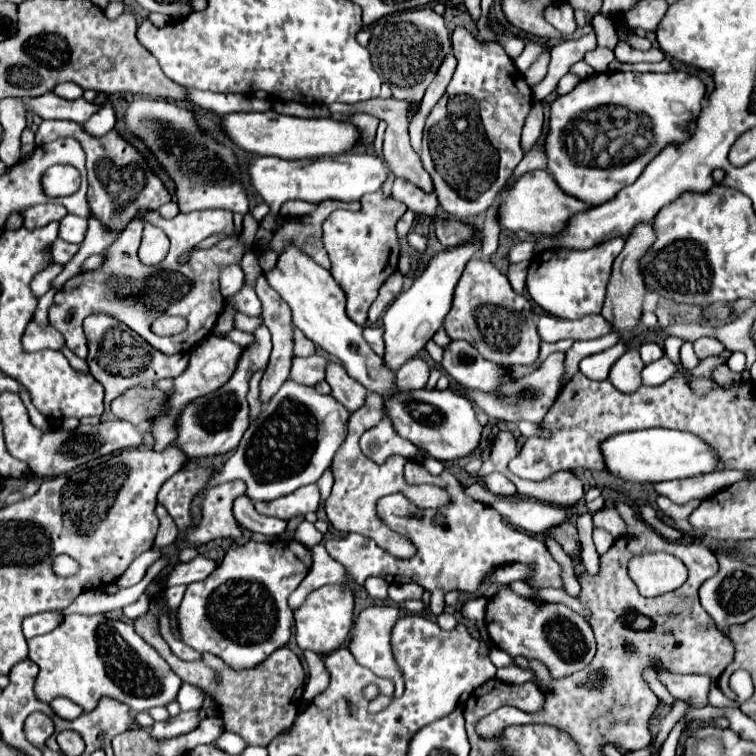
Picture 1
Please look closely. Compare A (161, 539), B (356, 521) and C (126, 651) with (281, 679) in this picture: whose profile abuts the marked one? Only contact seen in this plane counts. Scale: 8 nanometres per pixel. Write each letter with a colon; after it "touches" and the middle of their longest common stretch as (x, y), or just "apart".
A: apart
B: apart
C: touches (157, 652)

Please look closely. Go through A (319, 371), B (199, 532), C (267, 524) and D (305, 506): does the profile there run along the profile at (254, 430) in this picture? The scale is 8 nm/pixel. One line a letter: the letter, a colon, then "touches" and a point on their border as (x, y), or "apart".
A: touches (301, 382)
B: touches (239, 482)
C: touches (250, 497)
D: touches (286, 495)

